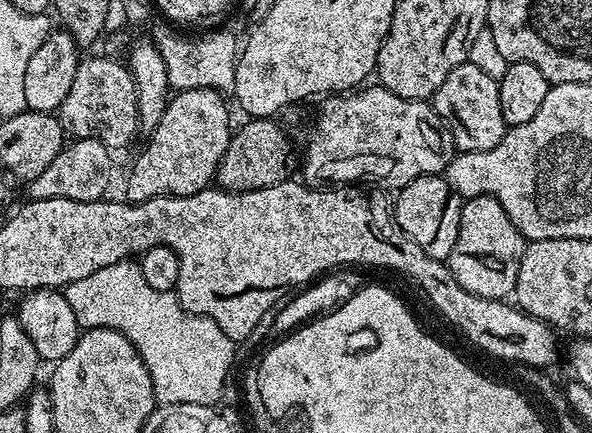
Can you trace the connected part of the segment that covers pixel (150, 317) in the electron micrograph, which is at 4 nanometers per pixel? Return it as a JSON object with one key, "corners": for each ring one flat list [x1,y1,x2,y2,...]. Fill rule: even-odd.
{"corners":[[136,260,120,261,119,263,111,263,111,267,99,267,99,271,95,271,91,275,87,275,83,279,75,279,75,283,64,286,64,301,71,305,72,311,75,313,75,319,81,327,100,327,103,329,114,329,117,333,122,333,128,341,135,347,135,351,139,351,139,355,143,359,143,363,147,367,147,371,151,375,151,383,153,384,153,399,157,405,178,405,179,403,195,403,196,405,212,405,218,404,217,400,221,397,221,392,225,389,225,380,229,377,229,368,233,365,233,349,235,342,227,334,222,331,215,321,200,317,194,313,188,313,180,301,177,299,176,292,164,293,163,291,154,291,147,284,147,279,143,279,143,271,140,264]]}

